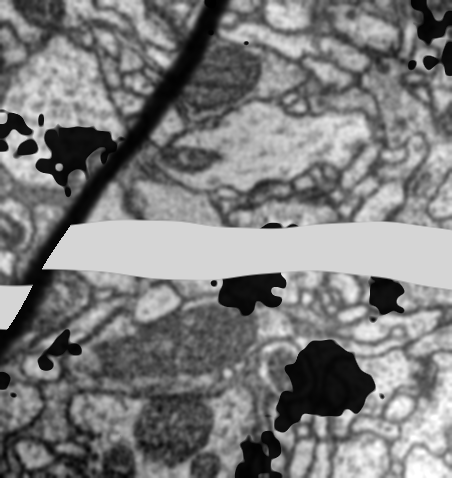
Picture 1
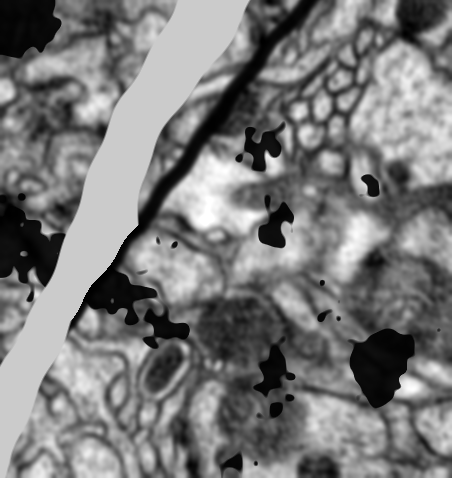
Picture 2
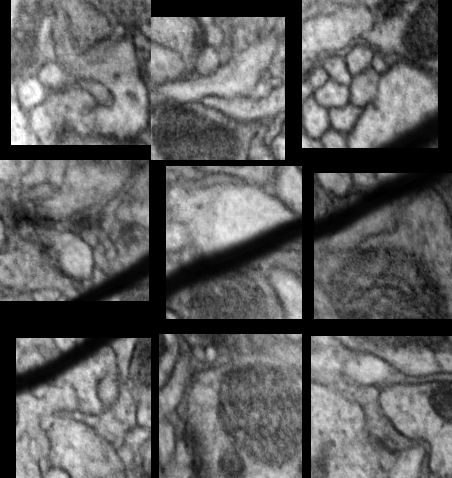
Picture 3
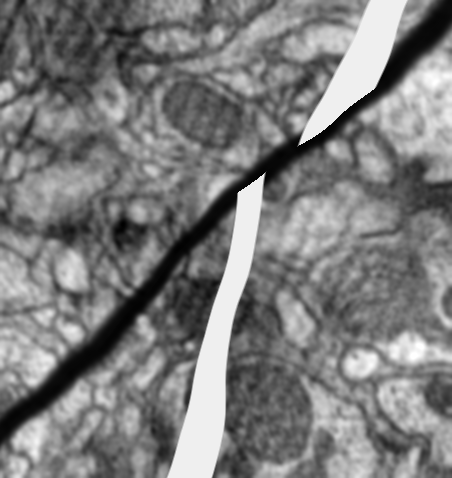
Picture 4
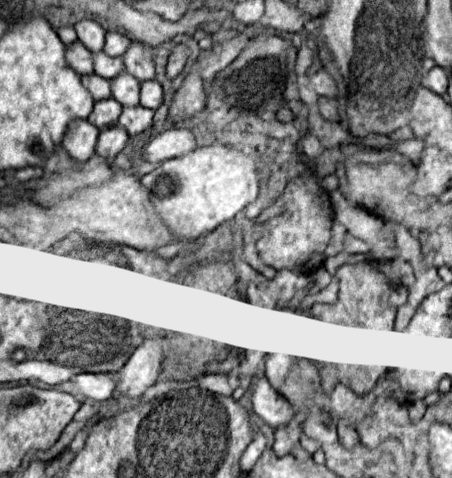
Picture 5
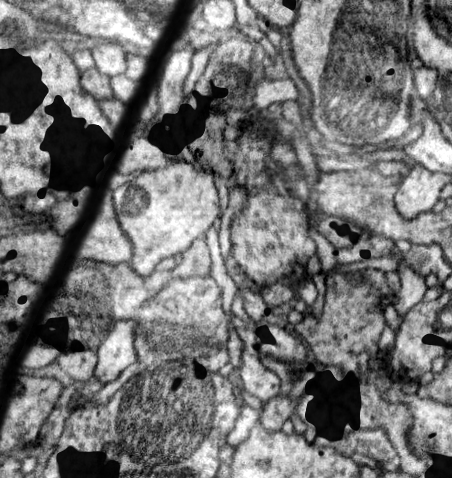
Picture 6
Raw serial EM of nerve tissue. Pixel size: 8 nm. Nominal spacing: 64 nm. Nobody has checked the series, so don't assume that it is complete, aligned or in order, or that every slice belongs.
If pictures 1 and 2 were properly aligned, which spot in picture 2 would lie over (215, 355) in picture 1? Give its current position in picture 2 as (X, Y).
(229, 348)

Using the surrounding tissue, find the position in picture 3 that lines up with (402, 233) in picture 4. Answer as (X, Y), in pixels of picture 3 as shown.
(403, 233)

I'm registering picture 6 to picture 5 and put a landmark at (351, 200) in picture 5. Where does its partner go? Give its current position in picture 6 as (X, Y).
(329, 209)

